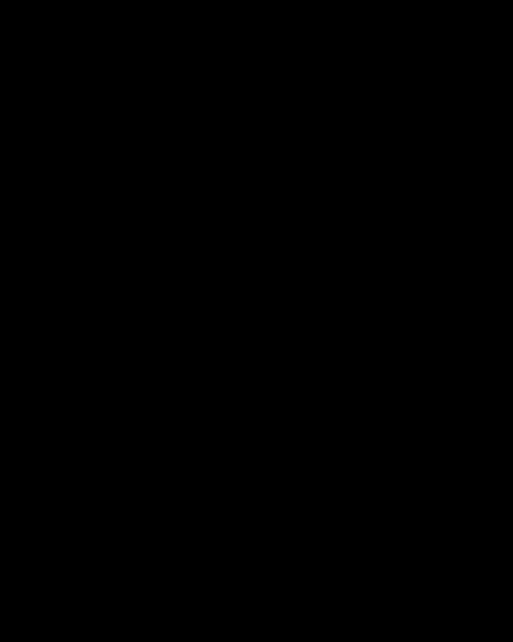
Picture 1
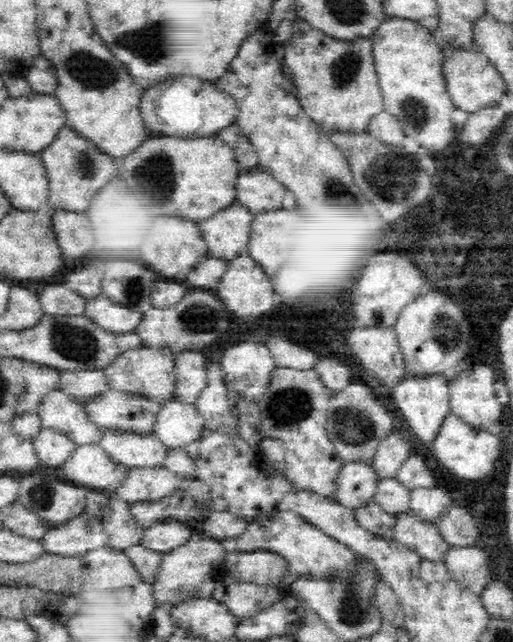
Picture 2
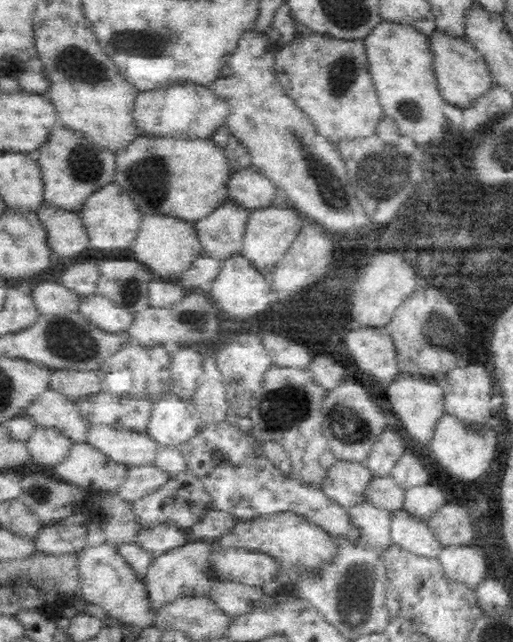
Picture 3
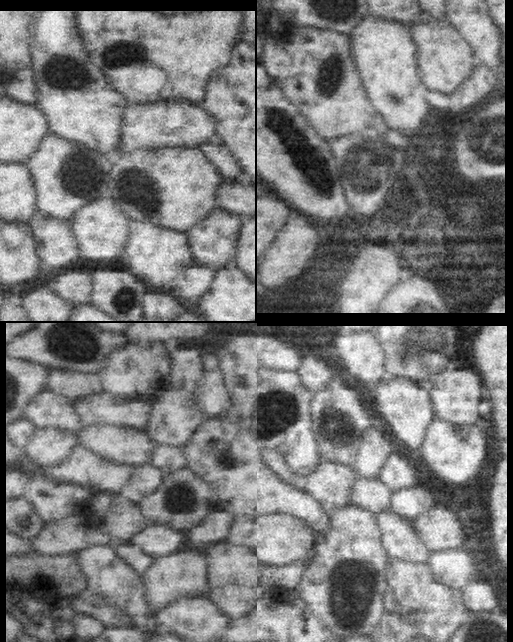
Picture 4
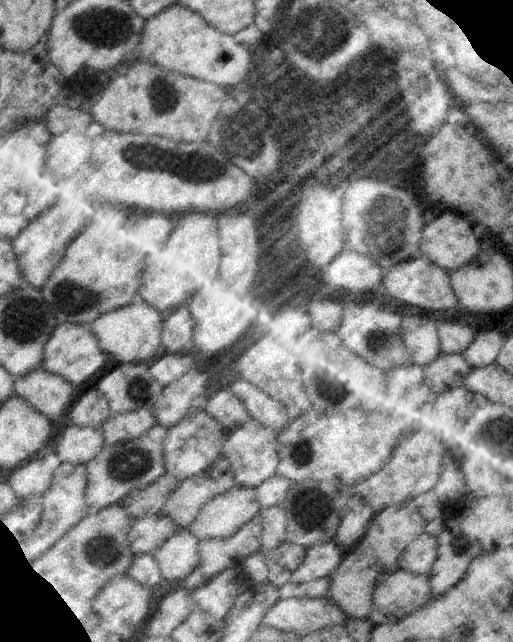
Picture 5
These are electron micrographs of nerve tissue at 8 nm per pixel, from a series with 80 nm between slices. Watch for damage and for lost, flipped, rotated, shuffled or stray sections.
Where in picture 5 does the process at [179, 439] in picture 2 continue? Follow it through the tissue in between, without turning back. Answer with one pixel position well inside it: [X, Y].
[251, 451]

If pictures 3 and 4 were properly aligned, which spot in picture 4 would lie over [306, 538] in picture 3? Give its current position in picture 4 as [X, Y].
[299, 542]

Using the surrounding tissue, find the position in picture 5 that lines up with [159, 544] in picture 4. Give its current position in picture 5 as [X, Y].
[328, 558]

